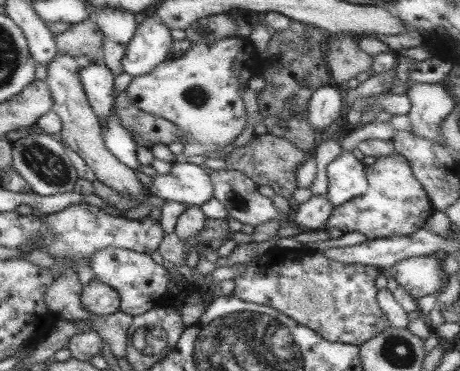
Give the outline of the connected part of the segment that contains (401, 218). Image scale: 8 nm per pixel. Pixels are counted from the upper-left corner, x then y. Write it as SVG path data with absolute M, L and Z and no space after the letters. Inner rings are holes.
M397 152L377 158L372 165L365 165L365 176L367 176L368 184L366 191L339 206L334 206L329 218L323 225L324 230L337 228L342 233L361 232L367 239L389 238L393 235L411 235L416 230L421 229L423 222L435 211L421 183L411 174L407 160Z

